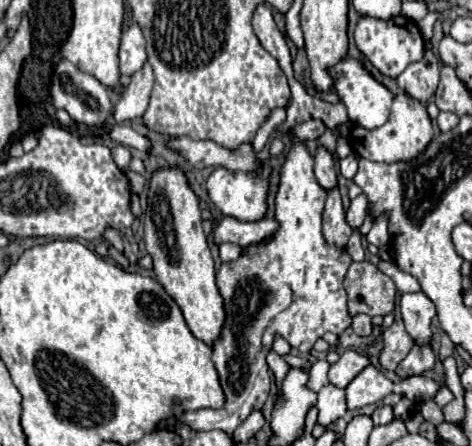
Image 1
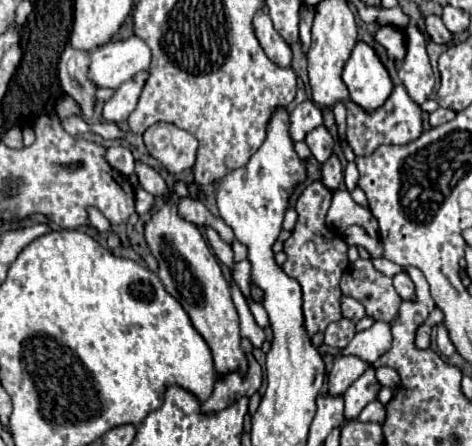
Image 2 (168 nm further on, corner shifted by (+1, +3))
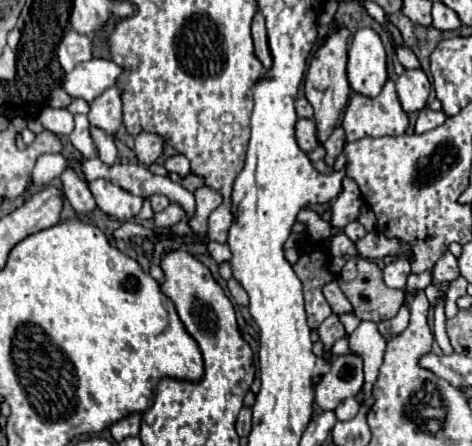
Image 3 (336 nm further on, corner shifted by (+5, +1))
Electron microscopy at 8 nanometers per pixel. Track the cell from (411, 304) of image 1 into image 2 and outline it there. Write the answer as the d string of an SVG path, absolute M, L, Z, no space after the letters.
M405 273L395 275L393 277L393 285L395 285L395 291L399 293L399 297L403 301L413 301L415 299L415 285L413 285L413 281Z

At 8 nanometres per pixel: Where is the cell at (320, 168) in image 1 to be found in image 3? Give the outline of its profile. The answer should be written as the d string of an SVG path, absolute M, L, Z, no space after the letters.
M299 119L295 125L295 135L297 135L297 143L303 151L313 151L319 143L317 143L317 135L315 135L315 123L313 119Z

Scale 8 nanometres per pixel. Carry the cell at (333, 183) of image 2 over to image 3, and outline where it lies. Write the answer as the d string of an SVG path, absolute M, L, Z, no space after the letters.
M339 125L339 127L331 133L331 137L325 141L325 145L323 145L325 151L327 151L327 157L325 157L327 165L333 167L335 157L341 155L341 151L343 151L343 145L345 145L345 135L343 135L343 127Z

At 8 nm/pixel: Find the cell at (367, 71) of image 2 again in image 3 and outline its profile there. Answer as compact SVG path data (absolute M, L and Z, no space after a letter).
M357 29L349 45L349 63L347 77L351 89L361 95L375 97L387 81L385 69L385 47L379 33L373 29Z

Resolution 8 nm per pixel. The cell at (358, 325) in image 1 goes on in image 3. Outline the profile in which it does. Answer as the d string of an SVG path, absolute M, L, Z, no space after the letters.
M333 279L331 283L327 283L327 285L323 287L323 295L325 295L325 299L329 301L329 305L333 307L333 311L335 311L337 315L351 313L351 303L349 303L347 297L343 295L343 291L339 289L337 279Z

